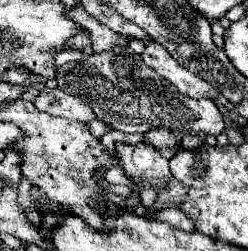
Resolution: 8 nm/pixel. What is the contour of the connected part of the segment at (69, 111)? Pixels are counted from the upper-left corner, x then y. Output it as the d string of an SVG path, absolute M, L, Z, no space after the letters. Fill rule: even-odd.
M59 88L41 92L35 100L35 106L45 114L67 118L67 120L77 120L83 124L89 124L95 120L91 106L87 106L85 102L81 102L79 98L75 98L71 94L65 94Z

